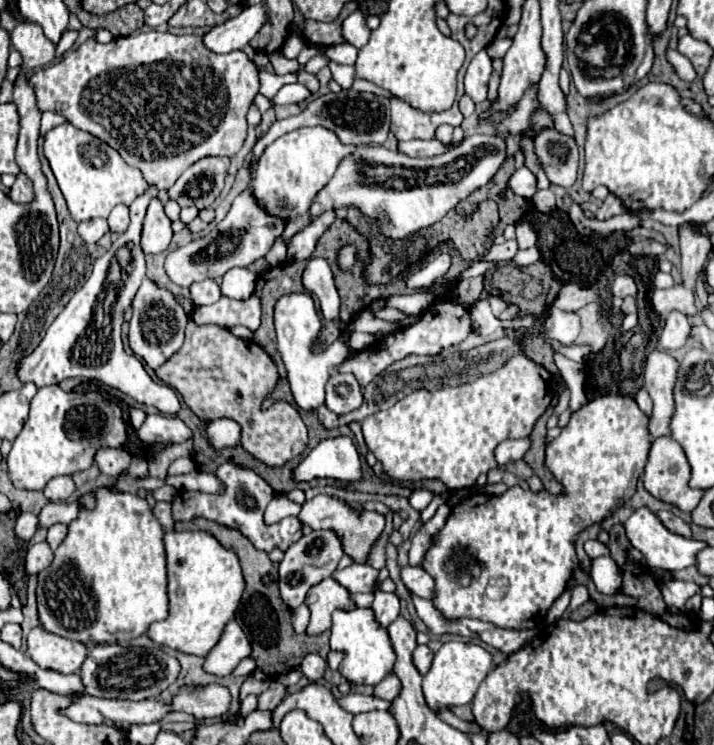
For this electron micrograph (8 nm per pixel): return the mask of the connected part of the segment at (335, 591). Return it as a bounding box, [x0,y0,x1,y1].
[306,576,354,636]

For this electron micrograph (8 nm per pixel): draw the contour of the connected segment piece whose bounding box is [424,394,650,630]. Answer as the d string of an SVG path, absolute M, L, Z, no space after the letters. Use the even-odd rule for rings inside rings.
M606 394L584 404L572 414L562 434L546 446L550 472L562 484L560 494L550 494L546 490L532 492L514 486L500 496L472 494L452 508L446 526L436 536L436 544L424 558L424 570L436 580L434 606L450 620L464 616L512 630L538 628L546 620L552 602L564 592L572 570L578 566L574 550L576 536L592 524L602 524L634 496L648 452L648 416L638 408L634 398L626 394ZM492 578L496 578L495 586L490 581Z

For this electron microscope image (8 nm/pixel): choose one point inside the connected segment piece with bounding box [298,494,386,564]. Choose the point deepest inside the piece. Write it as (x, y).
(358, 529)

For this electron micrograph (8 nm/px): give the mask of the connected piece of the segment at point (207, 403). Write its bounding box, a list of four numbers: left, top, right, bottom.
[156,322,308,468]

